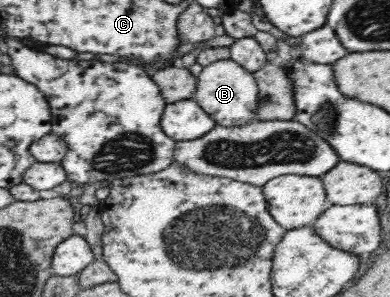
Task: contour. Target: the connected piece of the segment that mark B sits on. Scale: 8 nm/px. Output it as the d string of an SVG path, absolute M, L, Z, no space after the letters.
M232 59L212 62L205 66L197 76L197 87L192 99L216 125L224 128L248 126L259 121L260 87L258 87L258 81L253 73L244 70Z

